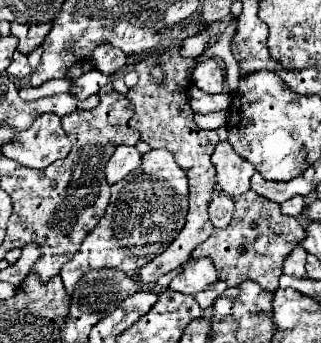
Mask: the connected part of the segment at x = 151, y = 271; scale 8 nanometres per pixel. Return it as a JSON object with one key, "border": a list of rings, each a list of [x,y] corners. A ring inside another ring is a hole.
{"border":[[[179,47],[171,49],[169,53],[163,53],[163,55],[151,55],[135,65],[135,71],[139,73],[139,83],[127,91],[127,99],[131,101],[131,105],[135,109],[135,113],[131,117],[131,127],[135,131],[139,131],[141,139],[145,143],[149,143],[153,149],[167,149],[175,157],[177,165],[183,167],[183,171],[187,173],[187,179],[189,179],[187,223],[185,223],[183,231],[175,237],[175,241],[161,255],[157,255],[151,263],[147,263],[145,267],[139,269],[137,281],[141,285],[147,285],[147,283],[151,285],[161,275],[183,265],[191,257],[193,249],[197,245],[201,245],[203,241],[207,241],[207,237],[213,231],[213,223],[207,217],[207,207],[209,207],[213,185],[215,185],[215,167],[211,163],[211,153],[213,153],[215,145],[219,143],[219,137],[215,131],[199,129],[193,121],[193,111],[187,109],[187,85],[191,83],[189,67],[193,63],[195,63],[195,59],[185,59],[179,55]],[[153,65],[161,65],[165,71],[165,77],[159,83],[153,81],[151,73],[149,73],[149,69]]]}

